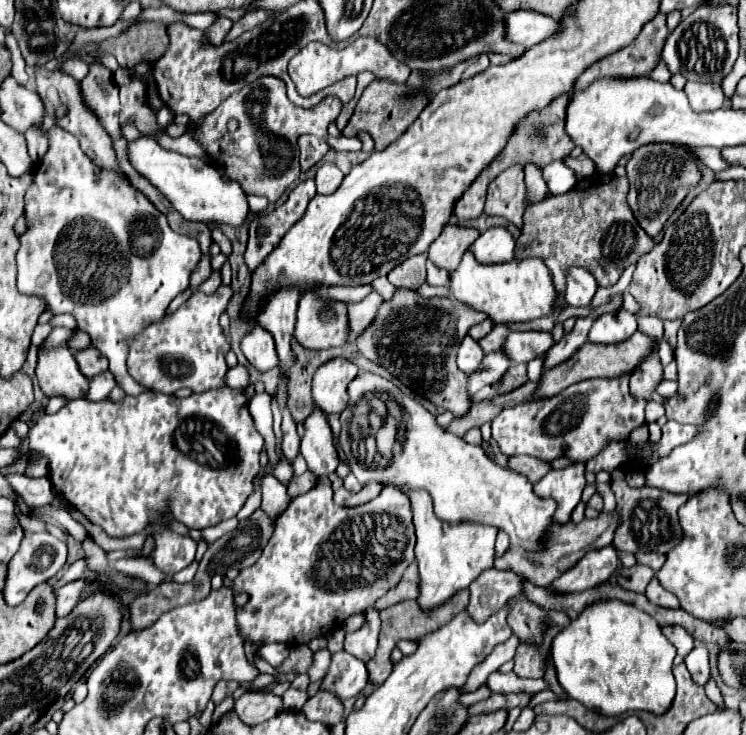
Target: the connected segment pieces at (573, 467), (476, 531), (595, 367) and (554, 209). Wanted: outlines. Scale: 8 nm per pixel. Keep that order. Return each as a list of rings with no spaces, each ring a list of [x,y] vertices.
[[[574,462],[562,470],[550,470],[540,482],[534,484],[534,492],[542,498],[554,498],[558,502],[554,522],[566,524],[570,522],[570,512],[582,498],[584,486],[584,462]]]
[[[396,486],[408,496],[412,508],[412,520],[416,528],[416,560],[420,570],[420,598],[418,604],[424,610],[444,604],[452,594],[466,588],[478,578],[480,572],[494,564],[494,540],[498,528],[472,522],[448,524],[432,514],[432,498],[424,490],[412,490],[408,486]]]
[[[636,332],[628,342],[622,342],[622,344],[616,344],[616,346],[600,346],[600,344],[586,342],[566,362],[562,362],[560,366],[554,366],[554,368],[542,372],[542,378],[538,382],[538,390],[534,392],[534,398],[554,396],[554,394],[562,392],[564,388],[568,388],[570,384],[576,384],[580,380],[588,380],[588,378],[614,378],[614,376],[620,376],[620,374],[630,374],[632,366],[636,366],[636,362],[640,362],[640,358],[644,354],[648,354],[648,350],[654,344],[656,342],[652,338],[648,338],[646,334],[642,334],[642,332]]]
[[[594,174],[588,178],[578,180],[578,184],[562,194],[562,196],[548,196],[544,202],[526,208],[524,212],[524,230],[520,234],[520,238],[516,240],[516,260],[522,258],[542,258],[546,262],[546,266],[552,270],[552,277],[558,298],[565,303],[566,289],[566,270],[570,266],[580,266],[586,268],[594,274],[598,286],[606,288],[606,286],[614,286],[620,278],[620,274],[624,272],[626,266],[638,262],[640,256],[646,254],[648,248],[654,246],[652,238],[644,234],[644,230],[640,230],[640,226],[636,224],[636,218],[632,216],[628,204],[626,204],[626,194],[628,194],[628,178],[620,178],[616,174]]]

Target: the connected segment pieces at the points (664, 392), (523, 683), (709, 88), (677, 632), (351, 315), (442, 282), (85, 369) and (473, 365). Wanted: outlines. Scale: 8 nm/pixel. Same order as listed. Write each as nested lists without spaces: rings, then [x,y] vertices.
[[[663,380],[658,384],[656,392],[663,397],[676,396],[678,394],[678,383],[677,381]]]
[[[492,672],[486,680],[486,686],[490,688],[490,692],[494,694],[506,694],[506,692],[520,692],[520,690],[544,690],[546,682],[540,680],[524,680],[524,678],[516,678],[514,672],[510,674],[502,674],[502,672]]]
[[[686,82],[684,92],[688,94],[690,106],[694,110],[716,110],[726,104],[726,96],[720,84],[706,82]]]
[[[678,624],[664,626],[664,628],[662,628],[662,634],[676,646],[676,650],[678,650],[678,654],[680,654],[682,658],[694,648],[694,638],[686,632],[684,626],[678,626]]]
[[[372,292],[368,298],[356,304],[348,304],[348,340],[358,338],[360,334],[366,332],[366,328],[374,322],[376,312],[382,304],[382,296],[378,292]]]
[[[426,262],[426,270],[428,270],[428,276],[426,276],[426,282],[430,286],[444,286],[448,288],[448,282],[450,282],[450,272],[444,270],[444,268],[438,268],[434,262]]]
[[[88,346],[84,350],[74,352],[74,358],[76,358],[76,364],[78,364],[80,372],[86,378],[94,378],[94,376],[102,374],[104,370],[108,370],[108,360],[94,346]]]
[[[466,336],[462,342],[460,342],[460,348],[458,348],[458,368],[466,374],[474,372],[478,368],[478,364],[482,362],[484,354],[482,354],[482,348],[478,346],[478,342],[470,336]]]

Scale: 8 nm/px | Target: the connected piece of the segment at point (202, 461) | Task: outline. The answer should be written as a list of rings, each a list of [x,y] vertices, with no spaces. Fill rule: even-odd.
[[[220,388],[220,390],[208,390],[204,394],[192,394],[188,398],[176,398],[176,396],[166,396],[160,392],[142,392],[140,396],[126,396],[124,400],[112,404],[108,400],[104,402],[88,402],[88,400],[74,400],[68,402],[58,414],[54,416],[42,416],[36,420],[36,424],[32,426],[30,434],[30,450],[40,452],[46,460],[48,460],[48,468],[50,468],[50,482],[52,488],[56,492],[56,496],[60,496],[62,500],[66,500],[68,504],[72,504],[76,510],[80,510],[82,514],[86,514],[86,518],[92,524],[98,524],[108,536],[112,538],[124,538],[124,536],[132,536],[138,534],[140,530],[144,530],[154,514],[164,514],[176,522],[182,522],[188,528],[206,528],[206,526],[216,526],[228,518],[234,518],[236,512],[244,506],[244,502],[248,500],[248,496],[254,490],[254,478],[260,474],[262,466],[260,466],[260,452],[264,448],[264,438],[258,434],[254,420],[248,412],[248,398],[244,390],[232,390],[232,388]]]

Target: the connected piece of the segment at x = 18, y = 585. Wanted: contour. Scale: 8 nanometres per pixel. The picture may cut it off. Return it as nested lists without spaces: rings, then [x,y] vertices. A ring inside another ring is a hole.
[[[38,532],[38,534],[24,536],[24,540],[20,544],[20,550],[6,564],[8,566],[8,570],[6,570],[6,584],[4,584],[4,590],[2,590],[4,602],[8,606],[20,604],[34,586],[54,578],[54,574],[64,566],[64,562],[66,562],[66,544],[64,542],[54,544],[54,536],[52,534]]]

